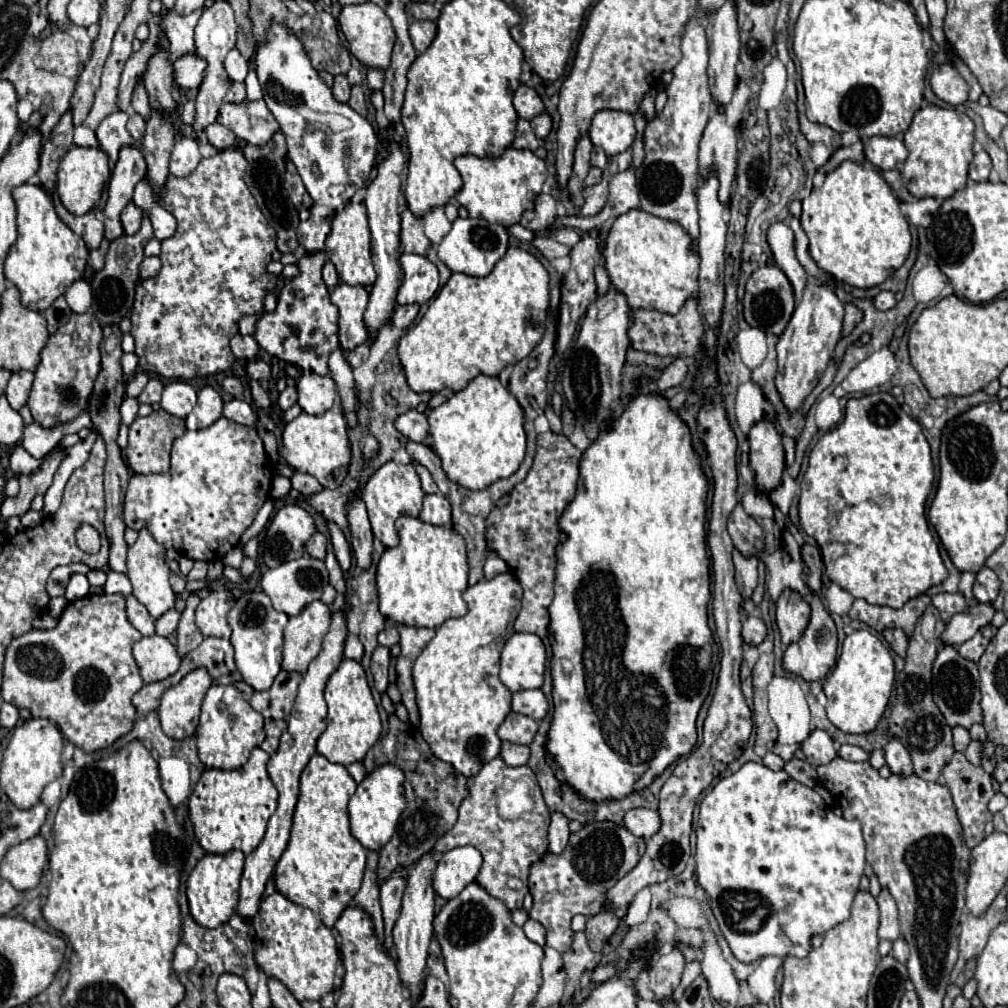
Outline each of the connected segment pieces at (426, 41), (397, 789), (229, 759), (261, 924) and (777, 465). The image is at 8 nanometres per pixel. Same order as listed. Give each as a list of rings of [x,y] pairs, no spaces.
[[[414,20],[410,24],[410,38],[412,38],[412,44],[416,50],[424,52],[432,40],[436,38],[436,22],[430,22],[430,20]]]
[[[392,764],[378,766],[358,784],[356,794],[348,802],[348,812],[350,812],[352,834],[364,848],[382,850],[382,846],[392,838],[398,818],[406,806],[402,784],[404,784],[404,772]]]
[[[232,684],[210,686],[202,702],[200,724],[196,730],[198,758],[202,760],[202,764],[206,764],[206,768],[220,770],[240,768],[248,760],[250,750],[258,746],[258,734],[262,732],[262,726],[264,726],[262,716],[256,710],[252,710],[252,706],[242,698],[236,686]]]
[[[274,892],[262,900],[252,926],[256,930],[256,964],[266,976],[280,980],[296,1000],[320,1000],[334,990],[334,970],[338,962],[336,940],[310,908],[298,906],[280,892]]]
[[[770,416],[752,424],[748,432],[750,442],[750,468],[756,472],[758,490],[772,490],[780,484],[784,472],[784,446],[782,434]]]

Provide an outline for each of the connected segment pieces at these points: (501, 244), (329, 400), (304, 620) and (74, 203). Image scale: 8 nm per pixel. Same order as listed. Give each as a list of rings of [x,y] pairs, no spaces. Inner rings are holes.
[[[456,218],[452,222],[452,230],[448,236],[442,238],[438,244],[438,258],[452,270],[462,272],[468,276],[488,276],[494,264],[506,254],[508,250],[508,234],[506,228],[500,224],[488,224],[486,220],[476,218]]]
[[[306,372],[300,376],[298,384],[298,404],[304,412],[312,416],[320,416],[330,410],[338,398],[338,388],[330,376],[320,376],[314,372]]]
[[[316,600],[306,606],[296,618],[290,618],[284,628],[284,658],[282,670],[300,672],[308,670],[308,664],[322,650],[322,640],[330,626],[330,608]]]
[[[72,146],[60,160],[60,166],[58,166],[58,186],[56,186],[56,192],[64,204],[64,208],[70,212],[70,214],[76,214],[76,216],[82,216],[86,212],[90,212],[100,196],[102,196],[102,190],[106,186],[110,178],[110,168],[108,168],[108,156],[100,150],[100,148],[80,148],[80,146]]]

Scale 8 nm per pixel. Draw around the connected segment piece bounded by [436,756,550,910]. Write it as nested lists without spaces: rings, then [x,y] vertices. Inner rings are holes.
[[[498,756],[492,762],[484,764],[478,774],[468,778],[468,796],[458,808],[458,820],[452,826],[452,830],[448,830],[448,834],[444,834],[444,838],[438,840],[436,850],[445,853],[452,848],[469,844],[478,848],[484,862],[476,876],[476,882],[488,894],[500,898],[510,910],[514,910],[514,908],[522,908],[522,900],[528,894],[530,864],[536,862],[548,848],[548,838],[546,838],[548,822],[550,822],[550,810],[544,804],[536,775],[530,770],[530,766],[509,767]],[[510,878],[518,878],[522,882],[522,888],[512,890],[508,886]]]

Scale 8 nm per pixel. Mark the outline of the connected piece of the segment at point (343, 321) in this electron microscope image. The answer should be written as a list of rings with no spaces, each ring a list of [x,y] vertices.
[[[340,282],[330,292],[330,302],[338,308],[338,340],[344,352],[366,344],[368,330],[364,326],[364,310],[368,304],[368,292],[362,286],[350,286]]]

